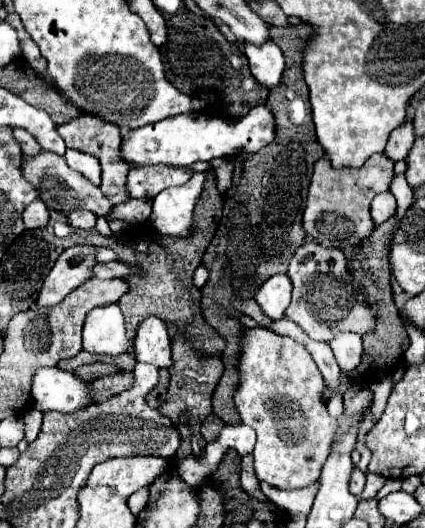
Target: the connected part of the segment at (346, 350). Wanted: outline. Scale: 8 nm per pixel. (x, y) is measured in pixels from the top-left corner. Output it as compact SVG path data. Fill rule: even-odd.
M337 333L337 337L329 341L329 347L333 349L335 359L343 371L355 369L357 363L361 361L363 345L361 345L361 337L355 333Z

